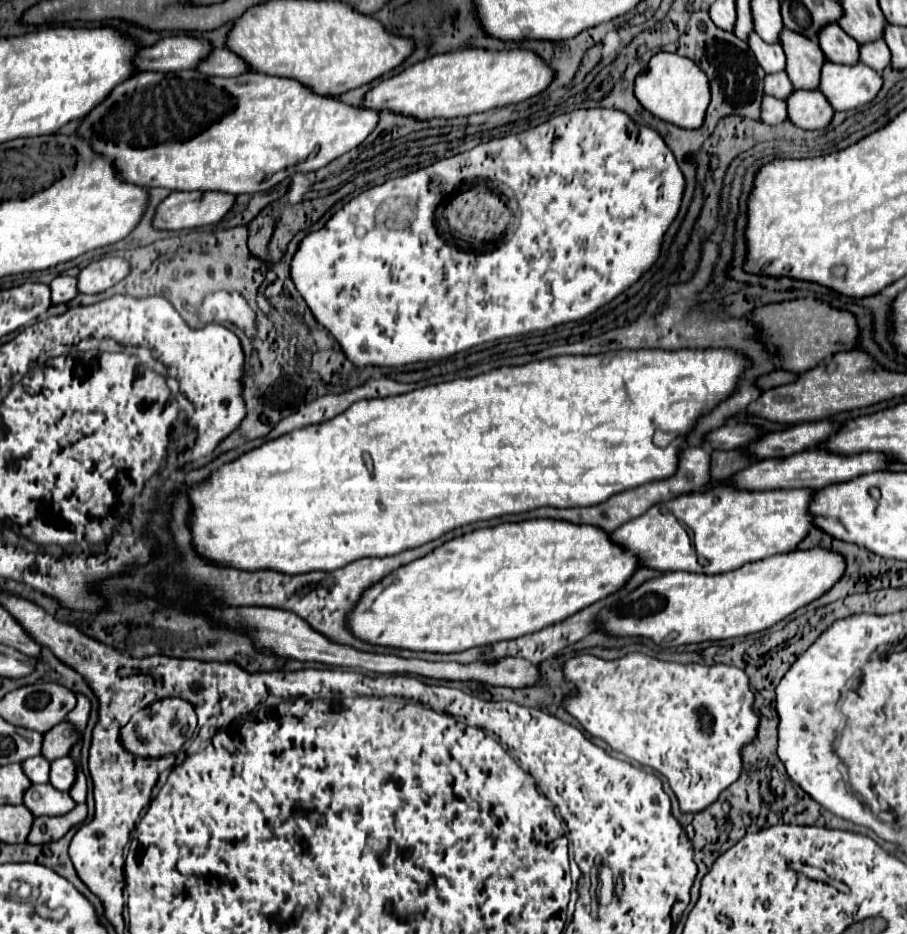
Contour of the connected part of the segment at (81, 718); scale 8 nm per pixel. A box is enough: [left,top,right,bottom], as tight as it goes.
[67,692,91,732]

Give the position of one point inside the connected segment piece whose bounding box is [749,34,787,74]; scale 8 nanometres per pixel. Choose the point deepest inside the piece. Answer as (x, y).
(771, 57)

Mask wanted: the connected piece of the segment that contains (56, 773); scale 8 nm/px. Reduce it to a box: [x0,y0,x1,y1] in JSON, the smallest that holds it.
[51,756,77,790]

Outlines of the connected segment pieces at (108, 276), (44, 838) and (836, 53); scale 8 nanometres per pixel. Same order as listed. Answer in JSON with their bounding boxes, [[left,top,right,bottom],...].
[[79,256,131,294],[27,804,87,844],[819,24,859,64]]

